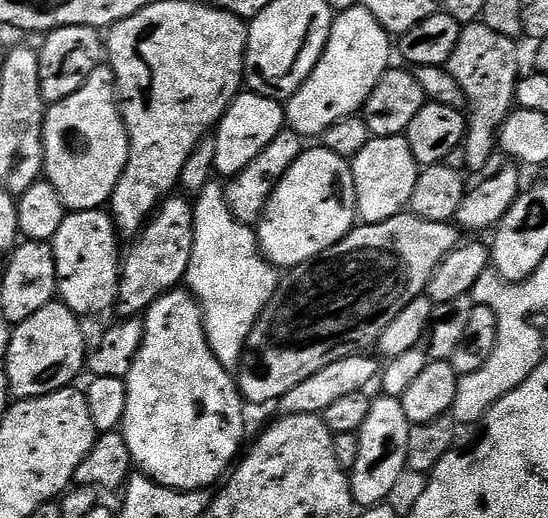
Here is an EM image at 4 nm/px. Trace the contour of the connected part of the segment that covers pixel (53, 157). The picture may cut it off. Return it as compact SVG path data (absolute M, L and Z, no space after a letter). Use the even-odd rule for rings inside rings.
M109 65L97 66L88 80L84 80L84 84L72 92L72 96L53 103L45 111L42 119L42 148L45 181L56 188L67 211L97 210L109 203L130 155L130 137L126 134L126 125L122 123L118 87L114 84L114 71Z

